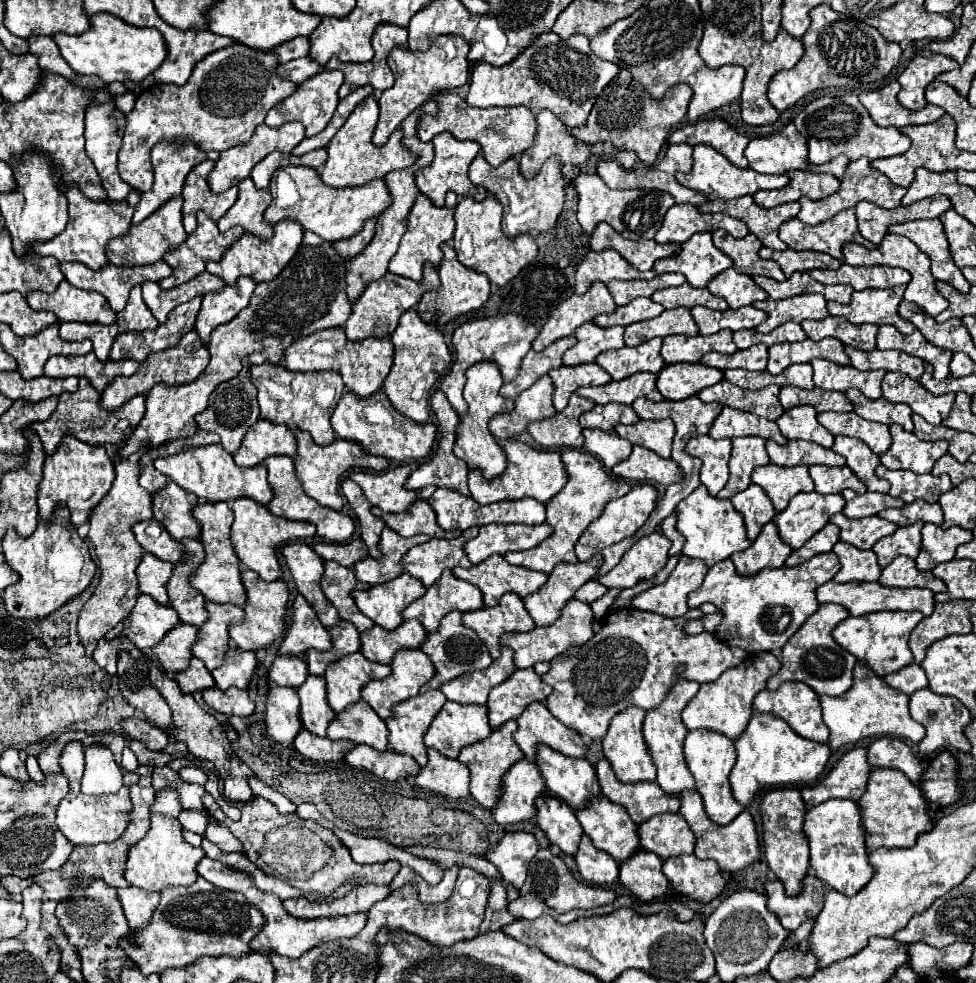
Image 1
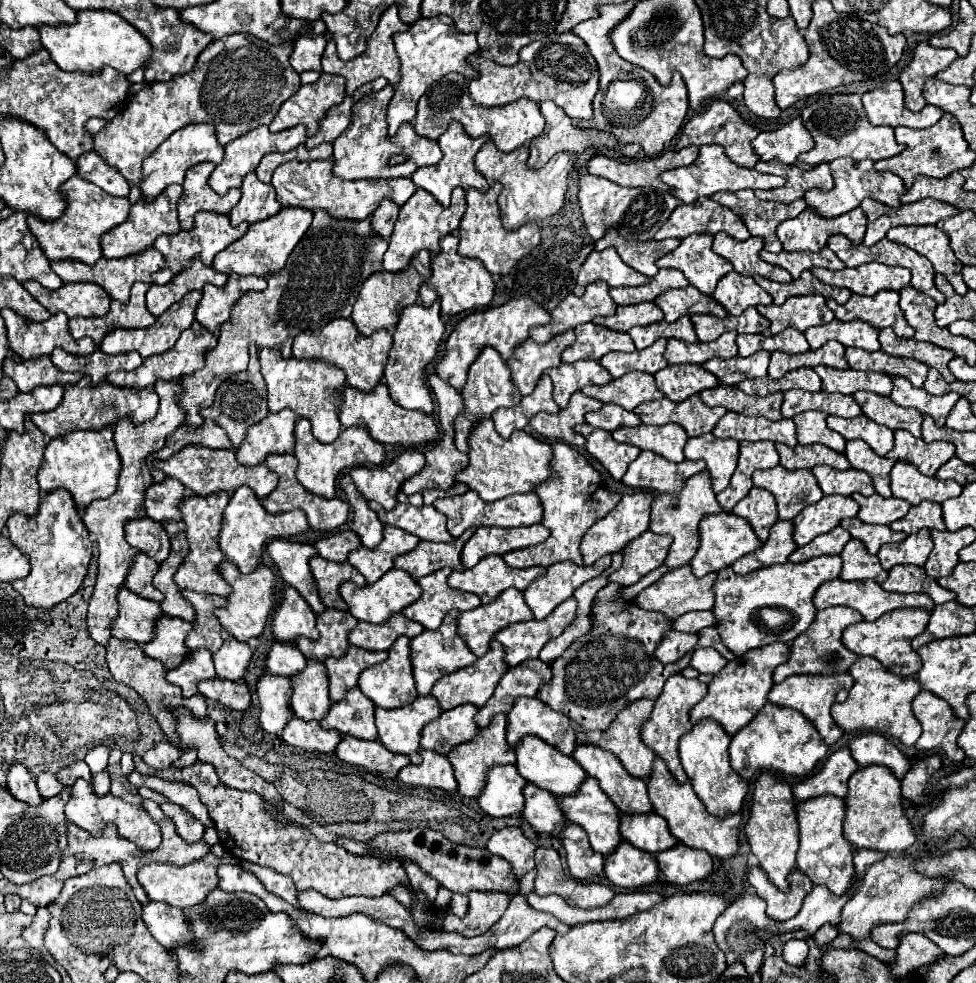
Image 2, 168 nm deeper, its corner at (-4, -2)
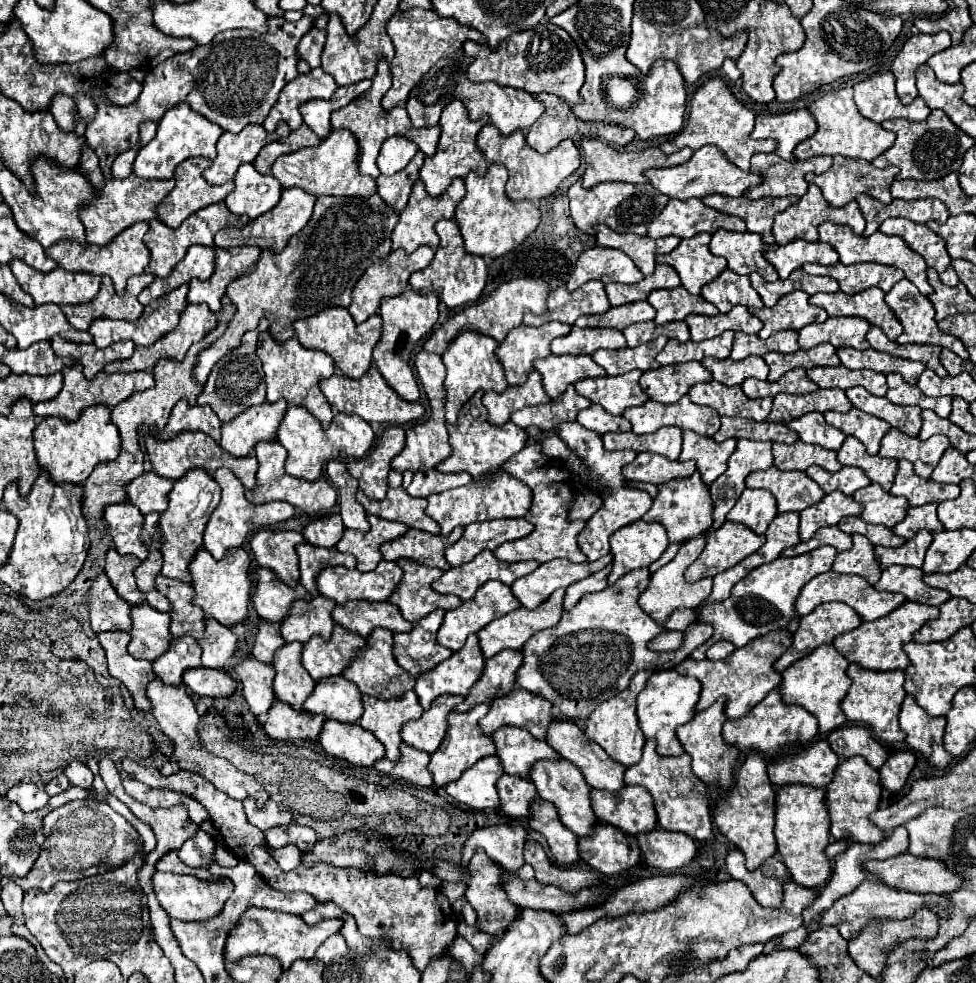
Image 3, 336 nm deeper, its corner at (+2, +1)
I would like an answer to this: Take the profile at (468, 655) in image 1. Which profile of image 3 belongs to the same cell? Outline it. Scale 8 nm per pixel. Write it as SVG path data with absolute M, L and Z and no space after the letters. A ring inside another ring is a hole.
M437 609L417 621L409 633L393 633L393 655L399 667L417 677L451 657L453 651L435 641L443 615L445 611Z

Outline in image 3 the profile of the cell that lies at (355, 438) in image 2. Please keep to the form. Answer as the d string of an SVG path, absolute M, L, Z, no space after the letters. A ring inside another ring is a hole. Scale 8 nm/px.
M289 407L277 429L277 441L289 453L285 461L285 471L293 477L301 477L307 481L315 481L317 477L321 477L323 463L327 463L329 459L347 461L347 459L361 457L361 453L367 453L371 449L373 439L375 435L373 435L371 425L361 417L337 413L331 425L323 431L321 423L305 407Z

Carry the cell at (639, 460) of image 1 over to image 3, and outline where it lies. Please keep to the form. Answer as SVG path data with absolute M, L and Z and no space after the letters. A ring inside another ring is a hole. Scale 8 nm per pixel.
M639 453L633 463L625 465L623 475L627 481L647 481L661 485L671 479L691 477L695 469L695 461L665 461L665 457L657 457L655 453Z

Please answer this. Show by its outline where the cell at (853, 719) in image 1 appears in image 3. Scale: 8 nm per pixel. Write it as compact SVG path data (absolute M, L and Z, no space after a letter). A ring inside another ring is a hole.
M849 665L847 675L851 677L851 687L847 697L843 699L843 713L847 717L847 721L859 723L869 727L879 739L893 743L893 741L905 741L905 733L899 727L899 705L905 699L905 689L903 689L903 681L905 675L903 671L869 671L869 669L861 669L855 665Z

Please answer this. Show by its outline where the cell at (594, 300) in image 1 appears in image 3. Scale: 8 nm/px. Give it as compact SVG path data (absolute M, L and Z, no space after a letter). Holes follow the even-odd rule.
M589 281L581 289L569 293L567 287L557 287L547 297L547 311L543 315L525 313L523 323L527 325L543 325L547 321L561 321L573 325L581 315L599 315L605 313L611 305L605 295L605 285L601 281Z

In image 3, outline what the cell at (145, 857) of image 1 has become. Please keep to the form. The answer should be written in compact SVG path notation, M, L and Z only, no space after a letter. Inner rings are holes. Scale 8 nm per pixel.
M155 871L153 885L161 907L169 913L169 917L181 919L181 921L205 921L219 915L223 911L223 903L233 893L231 881L207 883L191 875L173 875L173 873L161 873L161 871Z

